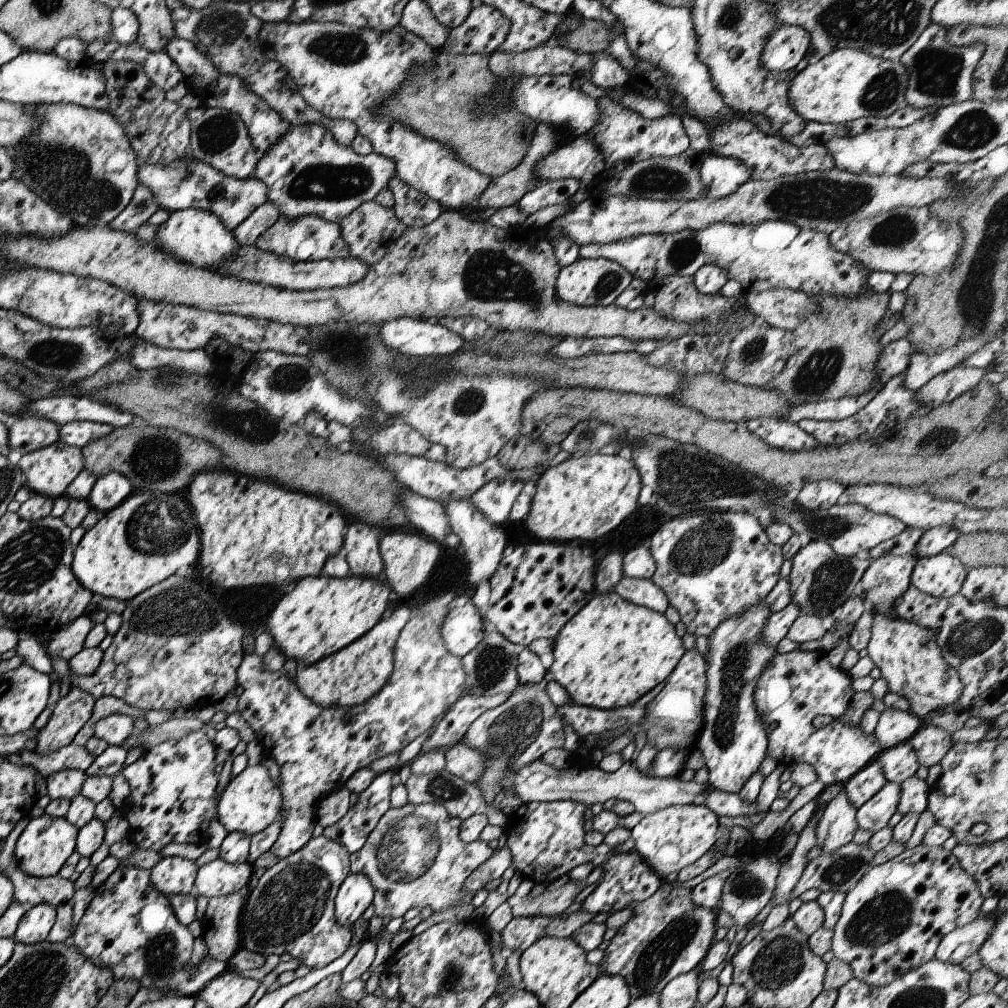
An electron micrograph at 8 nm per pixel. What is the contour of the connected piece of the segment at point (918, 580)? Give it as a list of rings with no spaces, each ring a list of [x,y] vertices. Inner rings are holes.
[[[945,550],[917,560],[911,575],[911,585],[923,594],[951,598],[960,593],[966,576],[963,563]]]

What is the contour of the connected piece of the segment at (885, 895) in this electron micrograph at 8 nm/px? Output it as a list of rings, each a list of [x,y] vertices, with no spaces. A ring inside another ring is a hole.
[[[921,843],[886,863],[872,867],[846,893],[840,919],[833,929],[831,950],[836,959],[850,966],[854,979],[868,985],[887,986],[908,970],[918,969],[933,959],[946,934],[982,916],[984,900],[976,882],[960,867],[952,851]]]

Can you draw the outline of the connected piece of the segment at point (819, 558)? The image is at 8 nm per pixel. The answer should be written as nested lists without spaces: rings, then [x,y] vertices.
[[[814,540],[804,545],[792,558],[793,568],[789,575],[792,582],[791,603],[797,603],[801,607],[801,615],[814,614],[829,621],[832,612],[853,596],[872,562],[866,555],[842,557],[835,552],[828,541]]]

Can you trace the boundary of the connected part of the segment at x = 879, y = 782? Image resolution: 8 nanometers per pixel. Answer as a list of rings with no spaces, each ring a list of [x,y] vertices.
[[[876,759],[860,770],[850,781],[843,785],[848,799],[856,809],[861,808],[874,794],[886,784],[881,763]]]

